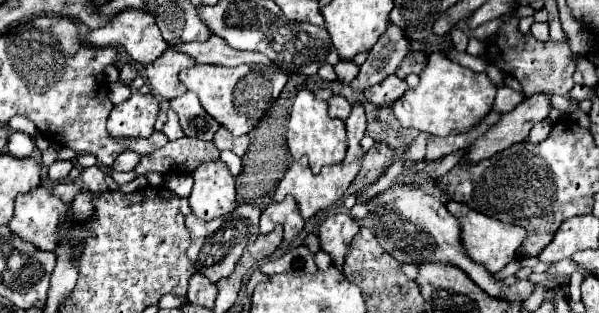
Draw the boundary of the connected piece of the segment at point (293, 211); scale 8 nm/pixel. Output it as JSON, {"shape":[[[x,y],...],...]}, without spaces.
{"shape":[[[286,197],[280,203],[270,203],[264,209],[264,213],[260,217],[260,233],[268,235],[270,231],[274,231],[276,225],[284,227],[284,239],[288,243],[292,243],[304,229],[304,219],[292,197]]]}

